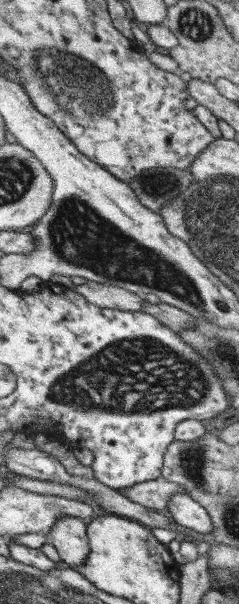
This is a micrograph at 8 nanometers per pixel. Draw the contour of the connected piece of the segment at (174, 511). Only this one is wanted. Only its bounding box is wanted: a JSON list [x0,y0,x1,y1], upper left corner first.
[167,494,213,534]

